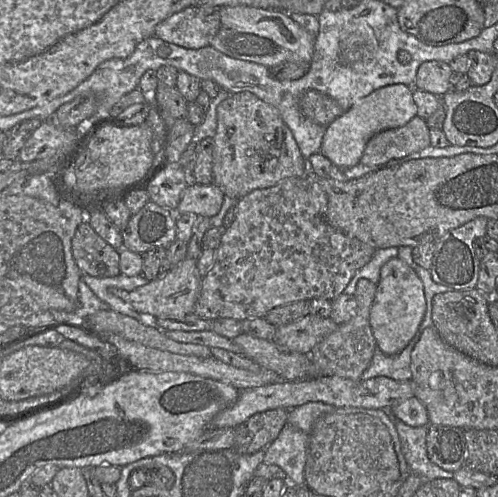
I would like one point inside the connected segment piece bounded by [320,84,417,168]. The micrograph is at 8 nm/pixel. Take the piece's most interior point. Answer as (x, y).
(392, 106)

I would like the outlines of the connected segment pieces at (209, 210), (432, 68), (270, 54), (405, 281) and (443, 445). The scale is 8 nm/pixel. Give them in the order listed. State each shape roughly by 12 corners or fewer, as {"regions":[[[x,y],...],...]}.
{"regions":[[[190,182],[175,210],[212,217],[224,193],[213,183]],[[425,61],[415,88],[441,97],[454,72],[448,63]],[[223,6],[210,42],[268,68],[311,63],[315,37],[289,14]],[[399,257],[381,267],[370,309],[378,348],[404,350],[425,311],[419,276]],[[430,424],[429,459],[455,473],[465,466],[461,428]]]}

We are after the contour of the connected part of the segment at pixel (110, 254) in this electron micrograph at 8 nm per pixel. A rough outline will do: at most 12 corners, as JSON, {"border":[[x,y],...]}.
{"border":[[85,219],[71,241],[82,275],[120,275],[120,250]]}

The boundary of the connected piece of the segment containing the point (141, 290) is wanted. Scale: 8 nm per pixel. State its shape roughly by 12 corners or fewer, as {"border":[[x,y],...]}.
{"border":[[187,257],[133,291],[110,292],[155,318],[193,312],[201,280]]}

